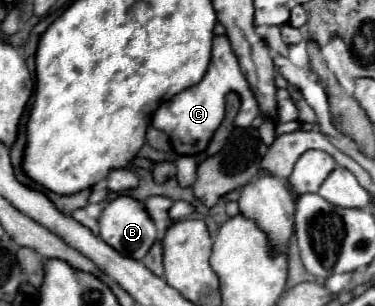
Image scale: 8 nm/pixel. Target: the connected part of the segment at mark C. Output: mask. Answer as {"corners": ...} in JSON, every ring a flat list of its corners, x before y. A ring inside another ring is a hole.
{"corners":[[221,35,221,37,213,39,213,53,211,53,211,63,205,73,205,79,199,85,175,95,171,101,161,103,153,115,151,125,169,135,171,145,179,155,197,157,207,149,211,135,217,131,217,127,221,125,221,121,225,117,225,95,229,91,237,91,241,95,241,111,235,117,235,125,249,127,251,121,259,115,259,107,257,107,257,101,255,101,241,69,239,69,237,57,231,51,229,39,225,35]]}

